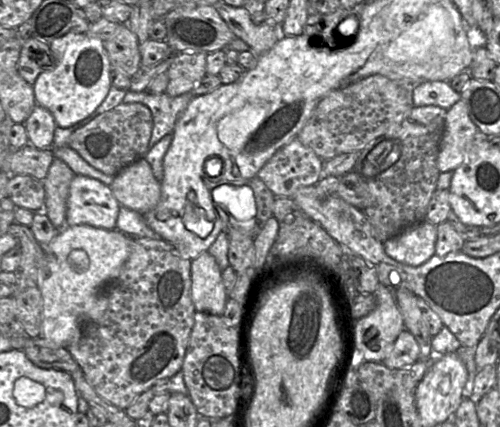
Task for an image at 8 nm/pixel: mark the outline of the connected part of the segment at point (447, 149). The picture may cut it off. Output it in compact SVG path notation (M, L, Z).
M461 99L446 111L437 166L441 173L454 171L464 161L468 144L478 128L471 121L466 104Z

